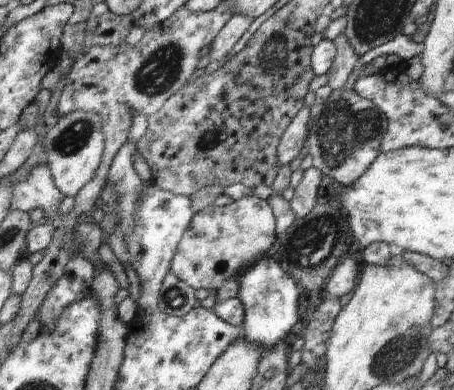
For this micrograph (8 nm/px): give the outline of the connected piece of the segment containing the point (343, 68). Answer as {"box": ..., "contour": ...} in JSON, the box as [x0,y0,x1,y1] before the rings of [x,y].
{"box":[326,33,358,91],"contour":[[[338,33],[338,37],[332,39],[332,43],[336,47],[336,55],[332,59],[330,71],[326,73],[326,79],[328,79],[328,85],[326,87],[330,91],[336,91],[336,89],[342,89],[344,83],[348,81],[350,73],[354,71],[354,65],[358,63],[358,57],[352,51],[352,45],[348,45],[344,33]]]}

